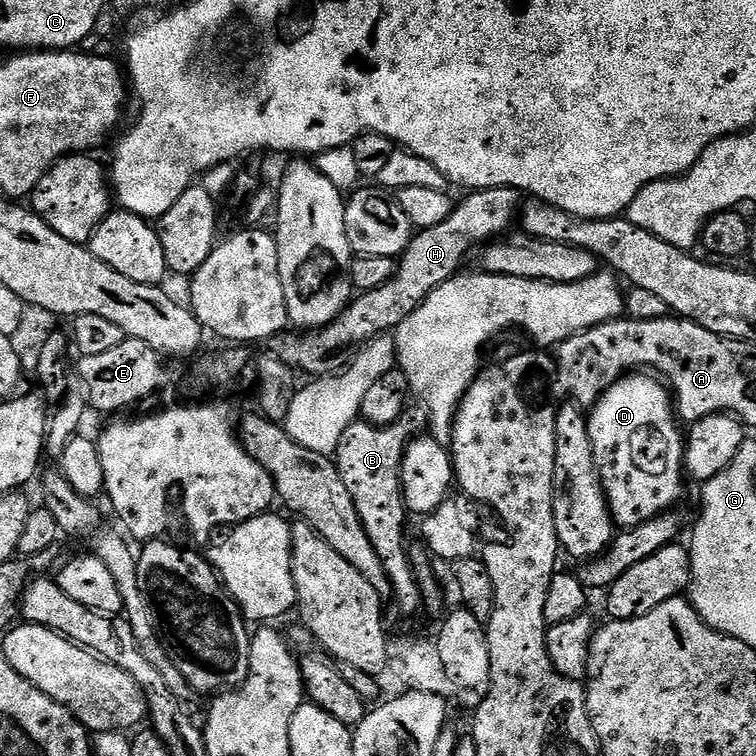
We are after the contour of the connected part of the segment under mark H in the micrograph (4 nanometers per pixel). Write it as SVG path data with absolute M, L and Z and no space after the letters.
M485 188L469 191L467 195L468 197L461 204L459 201L453 207L450 218L446 218L446 222L441 222L439 226L421 228L413 235L407 250L398 257L396 274L391 276L386 283L369 292L359 293L346 308L341 310L341 314L336 320L332 320L324 327L292 334L296 336L285 335L279 341L279 343L281 342L280 349L278 349L280 359L300 374L312 372L313 377L322 377L325 374L335 373L349 359L350 354L355 353L369 340L391 333L402 321L410 318L410 314L414 314L414 310L418 310L420 303L434 289L442 286L447 280L451 280L463 269L460 267L463 266L464 259L471 254L472 248L479 249L481 246L503 237L511 229L508 227L514 224L514 213L522 203L521 193L517 192L515 188Z

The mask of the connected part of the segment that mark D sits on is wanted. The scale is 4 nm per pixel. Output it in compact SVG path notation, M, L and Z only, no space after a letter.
M652 374L621 375L600 395L599 402L592 405L587 417L590 442L594 446L594 462L600 469L600 481L604 496L608 499L608 512L612 515L613 525L620 530L642 526L642 522L650 522L654 517L675 509L686 485L686 436L674 411L674 400L669 389Z

